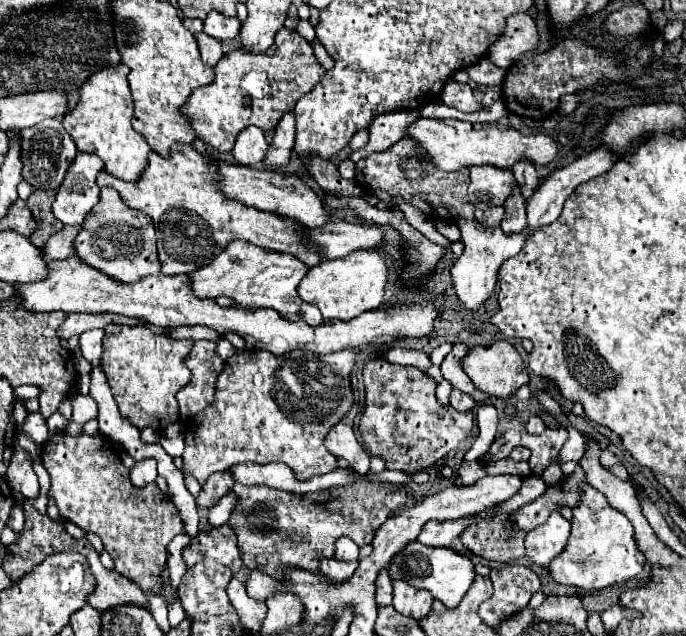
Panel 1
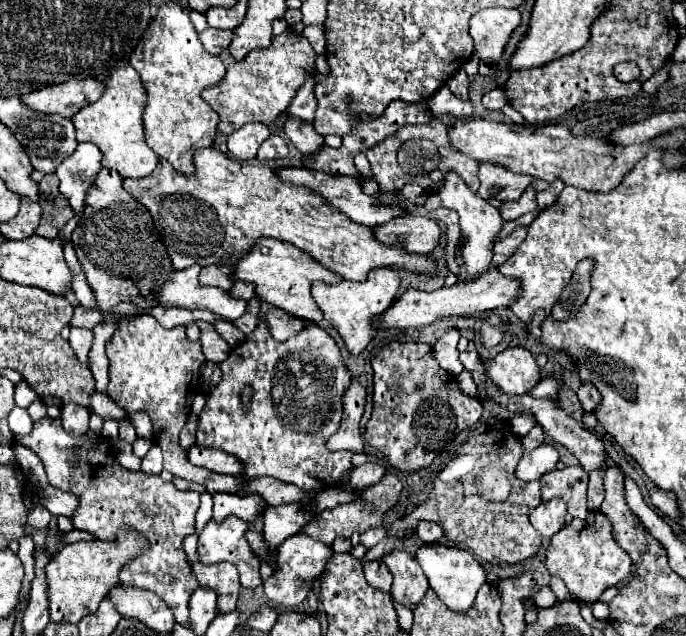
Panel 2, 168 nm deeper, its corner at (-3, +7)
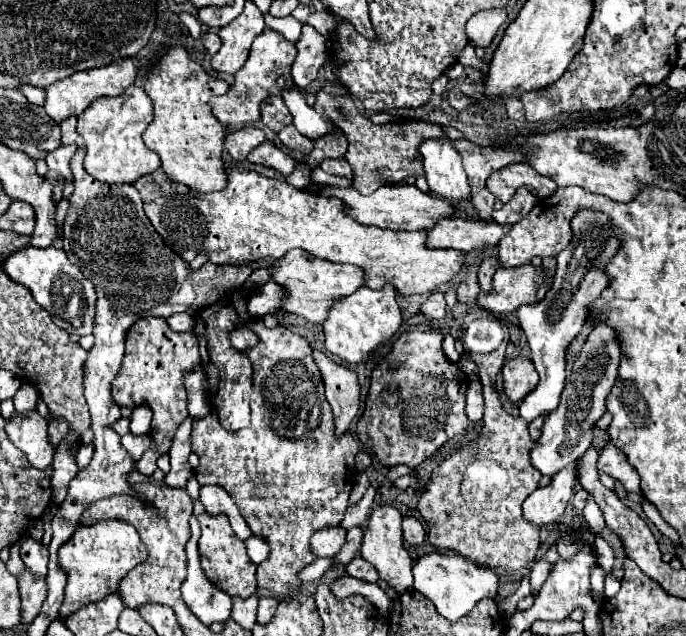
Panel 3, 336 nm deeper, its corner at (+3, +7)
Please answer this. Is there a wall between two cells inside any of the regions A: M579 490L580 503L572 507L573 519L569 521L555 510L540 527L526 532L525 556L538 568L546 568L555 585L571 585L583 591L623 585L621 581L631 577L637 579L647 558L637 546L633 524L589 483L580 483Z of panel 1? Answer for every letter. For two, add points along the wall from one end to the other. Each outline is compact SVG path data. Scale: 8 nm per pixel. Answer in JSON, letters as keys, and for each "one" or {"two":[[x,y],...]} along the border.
{"A":{"two":[[570,521],[570,530],[565,546],[547,568]]}}

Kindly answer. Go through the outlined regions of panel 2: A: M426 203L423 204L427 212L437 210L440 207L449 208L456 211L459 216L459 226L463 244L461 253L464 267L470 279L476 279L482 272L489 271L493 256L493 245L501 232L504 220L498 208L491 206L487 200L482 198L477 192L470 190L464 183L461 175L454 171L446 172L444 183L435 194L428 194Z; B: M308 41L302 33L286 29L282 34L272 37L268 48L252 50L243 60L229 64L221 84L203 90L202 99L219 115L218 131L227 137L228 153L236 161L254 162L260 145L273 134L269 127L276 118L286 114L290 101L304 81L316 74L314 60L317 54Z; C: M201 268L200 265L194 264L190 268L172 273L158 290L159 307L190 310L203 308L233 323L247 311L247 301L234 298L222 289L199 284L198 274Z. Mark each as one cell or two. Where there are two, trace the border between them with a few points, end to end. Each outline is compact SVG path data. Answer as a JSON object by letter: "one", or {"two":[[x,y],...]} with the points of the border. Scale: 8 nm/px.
{"A":"one","B":{"two":[[269,126],[264,123],[250,122],[226,136]]},"C":"one"}

